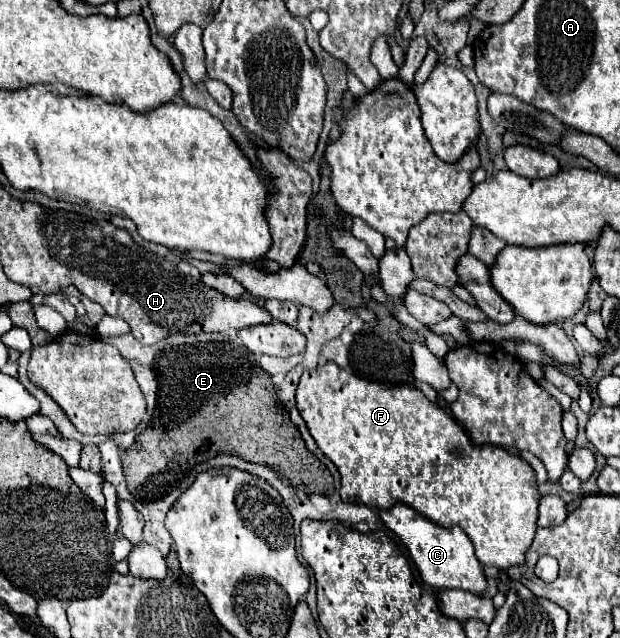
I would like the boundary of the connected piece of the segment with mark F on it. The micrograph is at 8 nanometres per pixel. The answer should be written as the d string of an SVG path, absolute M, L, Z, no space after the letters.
M327 362L311 372L303 372L299 388L297 388L297 408L303 416L303 420L307 422L307 428L311 432L311 436L315 438L315 442L319 444L319 448L323 450L323 454L337 466L337 470L341 472L341 498L343 502L363 502L367 506L375 506L379 510L391 508L395 502L403 502L411 508L415 508L419 514L423 514L425 518L429 518L431 522L437 522L439 526L459 526L465 530L465 534L471 538L473 546L475 546L475 556L483 566L493 566L499 570L509 570L511 566L519 566L525 564L525 552L529 550L529 546L533 544L533 534L537 530L537 506L541 500L541 494L537 490L537 482L535 482L535 472L531 470L531 466L521 460L515 454L509 454L507 450L499 448L499 446L491 446L491 444L473 444L469 434L457 424L457 420L453 416L449 416L445 410L441 410L439 406L431 404L417 388L407 388L407 386L395 386L395 388L383 388L377 382L369 382L363 378L357 378L355 374L339 368L333 362Z

